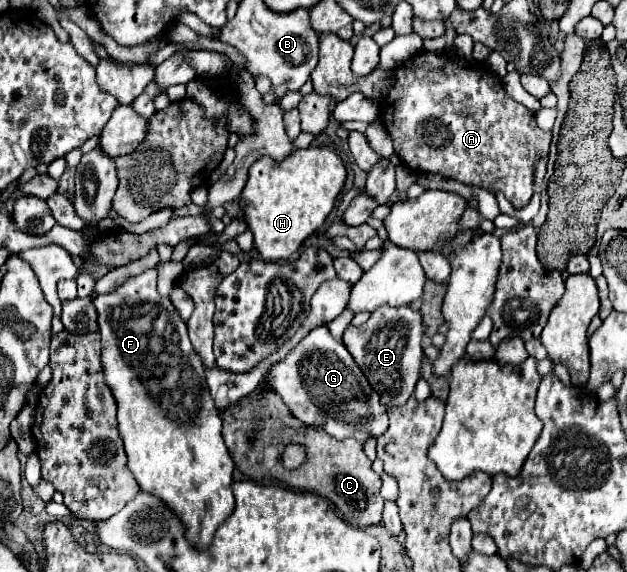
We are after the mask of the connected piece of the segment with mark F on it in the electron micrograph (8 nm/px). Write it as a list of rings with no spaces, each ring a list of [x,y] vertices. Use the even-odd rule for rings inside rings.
[[[156,267],[147,269],[136,277],[128,277],[124,283],[120,283],[114,291],[110,293],[100,293],[92,299],[96,313],[98,313],[98,333],[102,339],[102,369],[104,369],[104,381],[108,383],[116,403],[118,403],[118,429],[120,435],[124,439],[124,447],[126,447],[126,455],[128,455],[128,467],[132,469],[140,489],[156,493],[164,503],[168,503],[172,507],[172,511],[180,517],[180,521],[186,525],[186,537],[188,541],[192,541],[192,545],[196,547],[206,547],[210,545],[214,531],[218,529],[218,525],[232,513],[234,509],[234,495],[232,495],[232,471],[234,471],[234,461],[228,453],[228,447],[224,443],[222,437],[222,419],[220,419],[220,411],[216,409],[212,397],[210,397],[210,389],[206,383],[206,373],[204,373],[204,365],[200,361],[200,355],[196,355],[196,351],[192,349],[192,343],[188,339],[188,331],[186,331],[186,323],[178,317],[178,311],[174,309],[170,297],[162,297],[157,290],[157,271]]]

